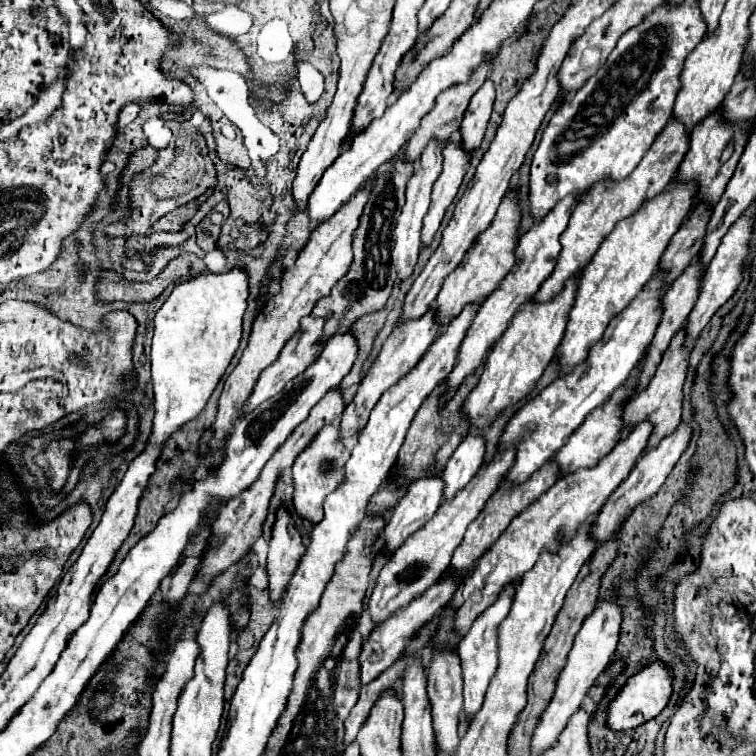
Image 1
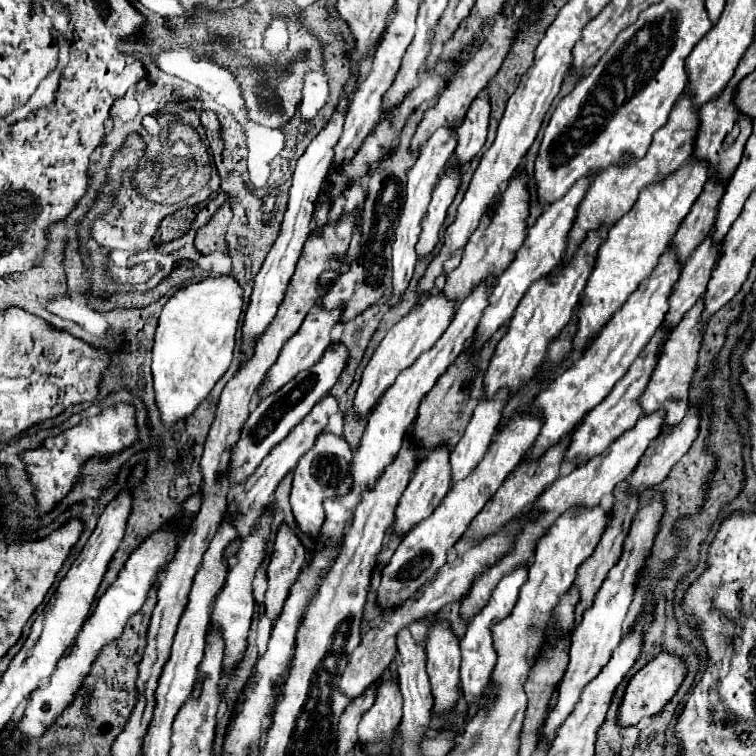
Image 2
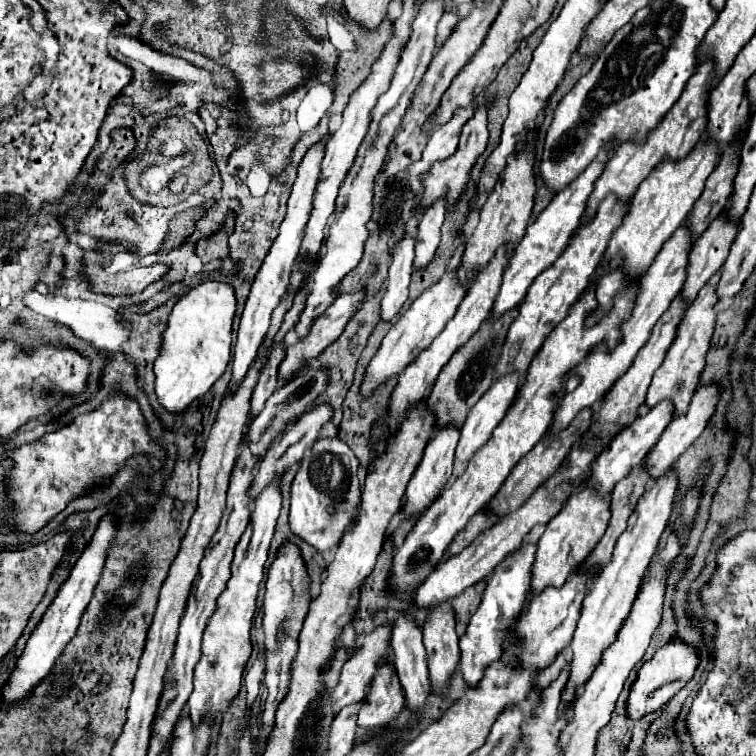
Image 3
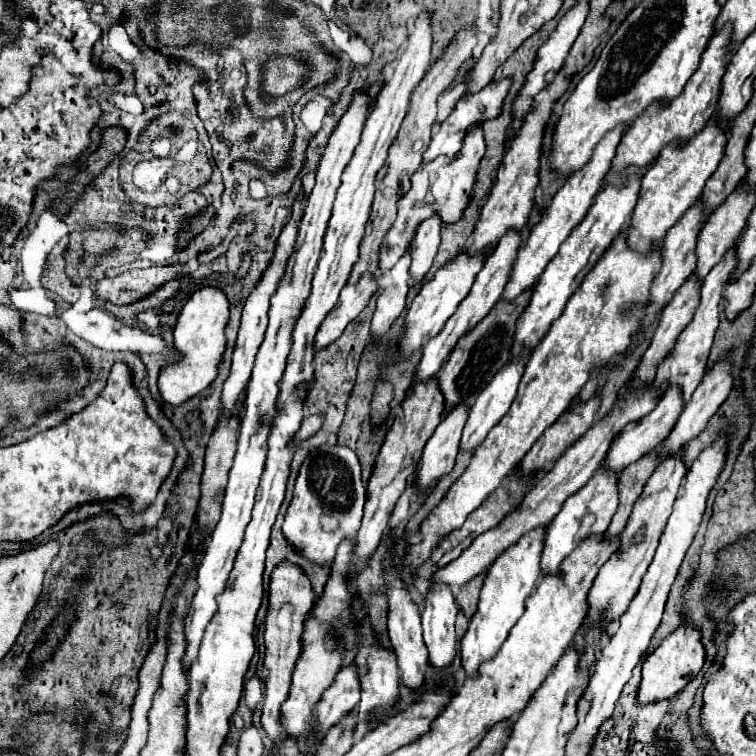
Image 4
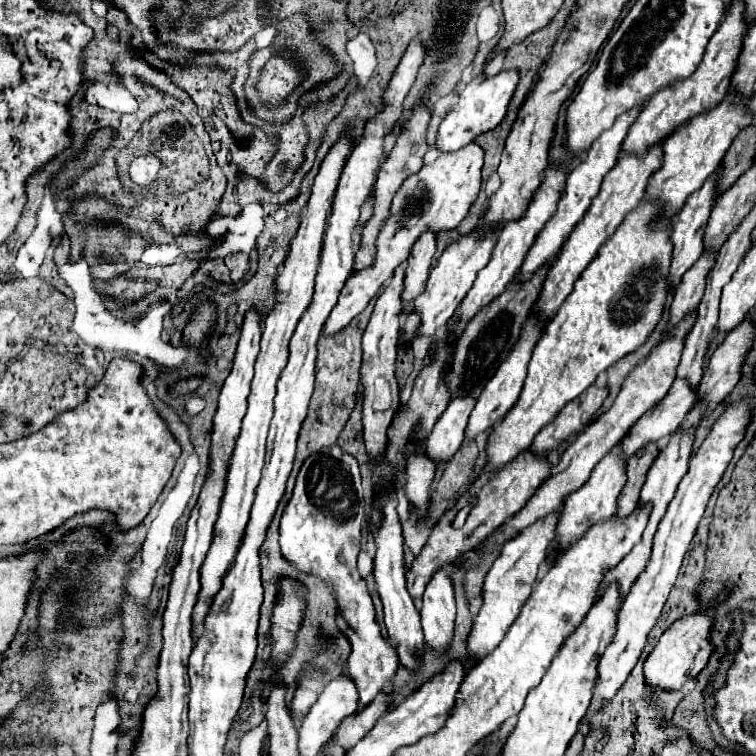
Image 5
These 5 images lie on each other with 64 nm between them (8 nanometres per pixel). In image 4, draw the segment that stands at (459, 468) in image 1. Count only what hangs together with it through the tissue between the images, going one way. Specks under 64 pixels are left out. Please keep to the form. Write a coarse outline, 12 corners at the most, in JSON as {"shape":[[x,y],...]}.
{"shape":[[522,360],[508,362],[480,392],[460,440],[472,452],[516,398]]}

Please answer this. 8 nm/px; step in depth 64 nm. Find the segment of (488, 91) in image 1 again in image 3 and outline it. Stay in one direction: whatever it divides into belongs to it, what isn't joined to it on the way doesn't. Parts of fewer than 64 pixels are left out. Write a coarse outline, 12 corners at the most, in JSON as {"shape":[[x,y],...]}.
{"shape":[[486,108],[464,124],[458,150],[424,180],[424,208],[448,192],[448,210],[488,142]]}

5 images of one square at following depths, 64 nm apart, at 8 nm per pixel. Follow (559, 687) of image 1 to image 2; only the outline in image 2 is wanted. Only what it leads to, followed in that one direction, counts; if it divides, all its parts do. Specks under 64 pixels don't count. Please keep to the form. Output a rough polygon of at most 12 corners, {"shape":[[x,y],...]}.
{"shape":[[662,500],[640,508],[618,564],[572,632],[540,740],[564,724],[622,640]]}

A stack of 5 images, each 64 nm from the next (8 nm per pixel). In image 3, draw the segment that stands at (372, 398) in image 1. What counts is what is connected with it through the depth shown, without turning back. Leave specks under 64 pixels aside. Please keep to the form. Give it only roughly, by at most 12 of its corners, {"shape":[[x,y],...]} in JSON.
{"shape":[[456,272],[430,286],[384,336],[360,396],[370,398],[446,328],[466,296]]}

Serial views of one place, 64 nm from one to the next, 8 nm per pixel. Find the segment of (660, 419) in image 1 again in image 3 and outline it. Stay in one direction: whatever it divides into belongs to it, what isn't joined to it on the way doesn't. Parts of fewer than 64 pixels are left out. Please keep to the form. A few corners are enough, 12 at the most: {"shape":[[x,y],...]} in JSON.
{"shape":[[714,274],[678,324],[646,406],[688,410],[714,330]]}

